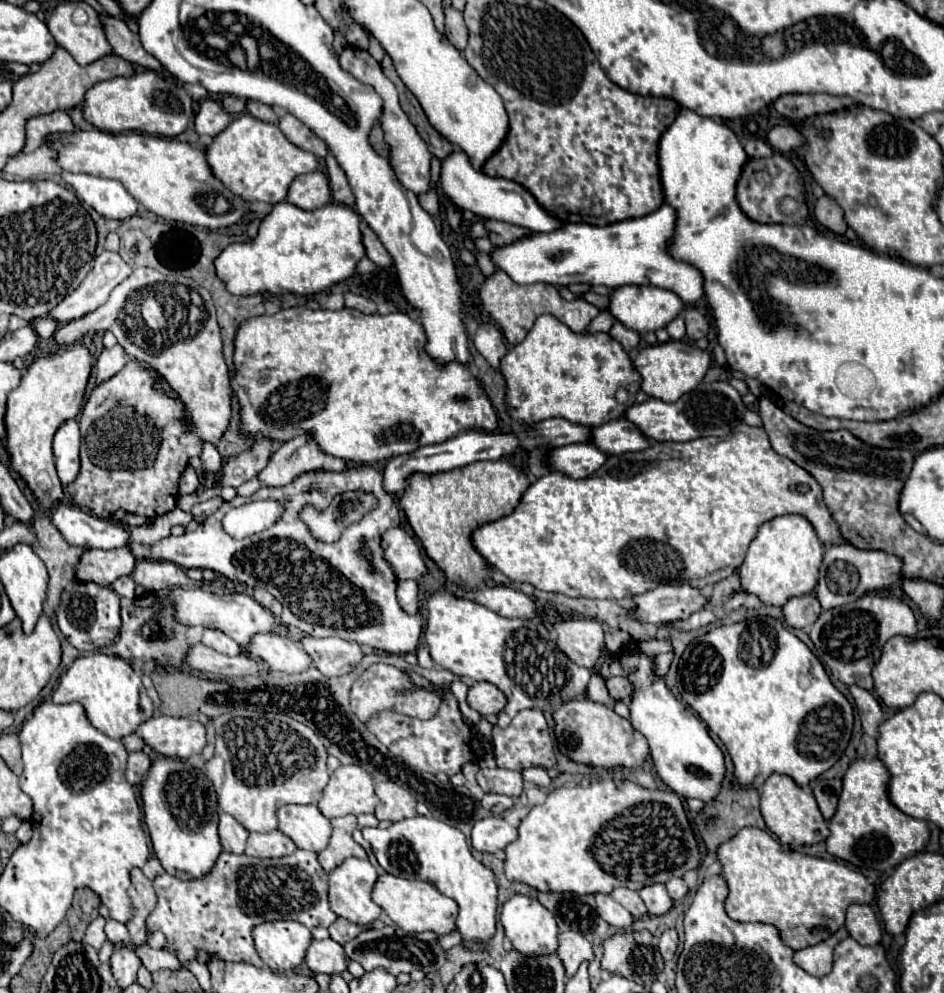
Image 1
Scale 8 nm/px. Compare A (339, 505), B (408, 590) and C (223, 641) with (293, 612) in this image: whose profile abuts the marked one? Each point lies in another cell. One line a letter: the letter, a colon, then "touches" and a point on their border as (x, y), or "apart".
A: touches (327, 507)
B: touches (400, 603)
C: apart

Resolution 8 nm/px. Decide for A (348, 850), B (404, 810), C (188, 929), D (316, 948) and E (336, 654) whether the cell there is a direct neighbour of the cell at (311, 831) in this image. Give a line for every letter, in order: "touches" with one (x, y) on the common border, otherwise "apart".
A: touches (330, 836)
B: apart
C: touches (307, 849)
D: apart
E: apart

